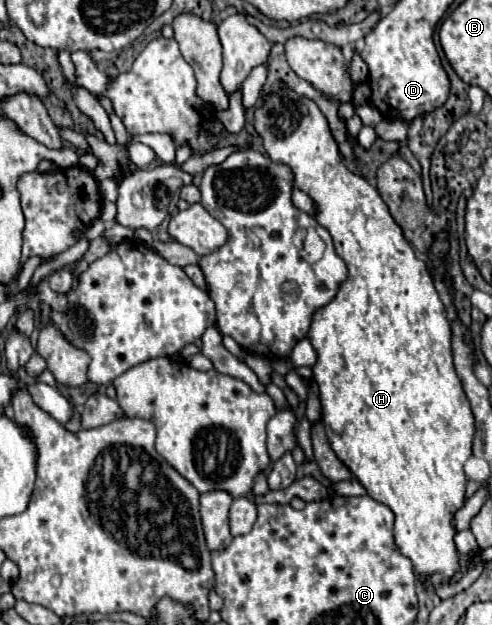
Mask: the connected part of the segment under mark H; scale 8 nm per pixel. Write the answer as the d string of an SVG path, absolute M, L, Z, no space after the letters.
M285 84L279 86L279 92L267 94L263 104L257 108L255 112L255 130L263 140L263 146L269 154L271 160L279 162L279 164L287 164L291 168L291 172L295 174L295 186L299 190L303 190L305 194L309 194L317 206L317 214L315 220L327 228L327 232L333 238L335 250L339 256L343 256L347 268L349 268L349 278L341 284L337 296L323 306L321 310L317 310L313 314L311 320L311 328L309 328L309 340L315 348L315 352L319 354L315 366L313 366L313 378L319 384L319 392L321 392L321 406L323 406L323 422L325 422L325 432L329 438L329 444L333 448L333 452L337 454L337 458L353 472L353 476L363 484L363 488L367 490L367 494L385 504L387 508L391 508L391 512L395 514L395 544L399 548L399 552L403 556L407 556L413 562L413 570L415 576L421 580L429 580L433 574L441 574L443 582L451 582L453 576L459 570L459 552L457 546L453 542L457 530L453 526L453 516L455 512L465 504L465 486L467 486L467 478L463 472L463 464L467 462L467 458L473 454L473 438L475 438L475 418L469 406L469 400L463 392L463 386L457 378L455 366L453 366L453 356L451 356L451 328L449 328L449 320L447 320L447 312L445 306L435 290L433 278L427 270L427 264L417 260L411 244L403 238L401 228L395 224L395 220L389 216L389 210L385 208L385 202L381 200L377 188L373 188L363 176L355 176L353 172L349 172L345 168L345 164L341 162L337 144L329 132L327 120L321 114L321 110L317 108L317 104L309 98L301 98L297 96L293 90L289 90Z

